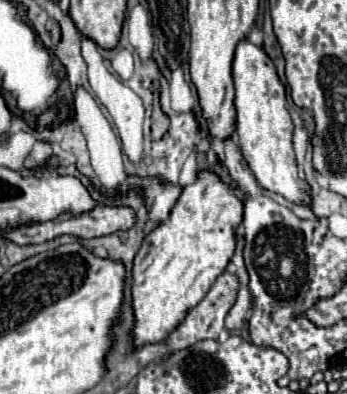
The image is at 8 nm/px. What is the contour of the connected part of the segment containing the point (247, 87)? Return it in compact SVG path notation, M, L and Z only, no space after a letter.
M249 41L239 43L233 61L235 81L235 109L237 109L237 137L241 153L251 167L257 183L273 195L297 205L311 207L311 187L299 175L295 147L293 147L293 119L287 111L285 85L279 81L273 61L261 47Z

